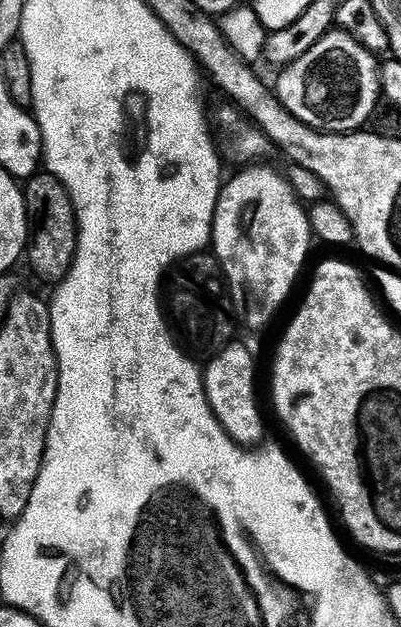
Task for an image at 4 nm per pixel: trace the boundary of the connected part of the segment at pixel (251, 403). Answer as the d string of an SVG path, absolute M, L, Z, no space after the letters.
M232 343L210 358L208 369L205 369L205 388L211 410L221 423L221 427L237 444L244 447L254 446L263 437L263 417L259 414L259 401L255 398L255 357L240 343Z

